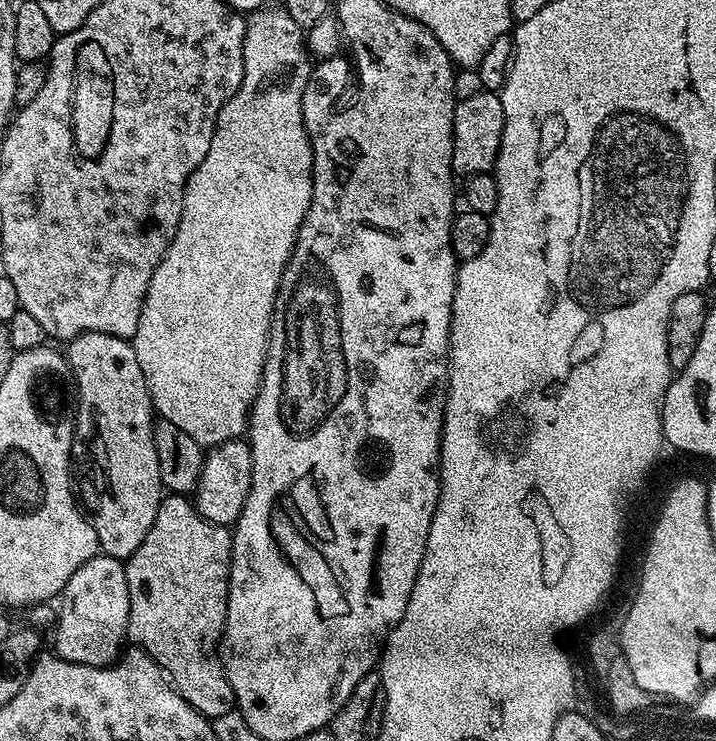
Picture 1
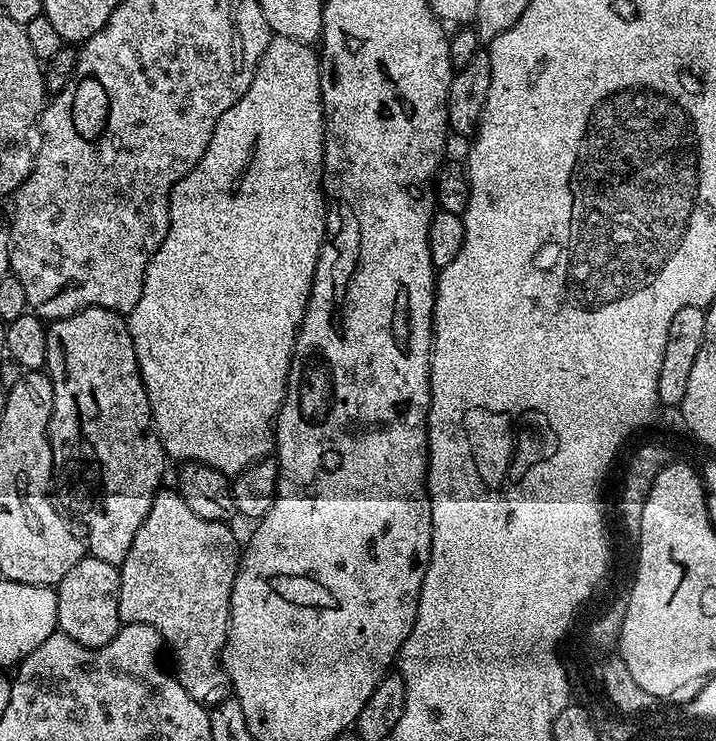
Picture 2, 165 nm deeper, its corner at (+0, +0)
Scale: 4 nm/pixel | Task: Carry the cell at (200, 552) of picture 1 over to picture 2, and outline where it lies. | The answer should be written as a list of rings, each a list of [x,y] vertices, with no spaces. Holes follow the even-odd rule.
[[[161,490],[156,493],[154,502],[150,506],[150,514],[146,514],[146,522],[142,522],[142,526],[138,526],[138,534],[134,534],[134,542],[130,542],[130,554],[126,554],[126,558],[120,565],[120,597],[118,598],[118,614],[124,624],[152,624],[158,630],[163,647],[172,651],[172,664],[174,675],[177,682],[182,686],[182,690],[186,690],[186,694],[190,694],[190,698],[194,698],[194,702],[204,705],[205,708],[211,710],[217,704],[223,704],[230,696],[230,685],[228,675],[224,673],[224,665],[222,663],[222,653],[224,651],[224,643],[228,641],[228,619],[230,618],[230,598],[232,597],[232,587],[234,586],[234,578],[236,570],[240,567],[241,549],[236,548],[236,536],[228,529],[229,525],[222,520],[207,520],[206,518],[198,518],[198,514],[194,514],[194,510],[190,510],[190,506],[186,506],[186,502],[181,498],[179,491]]]

